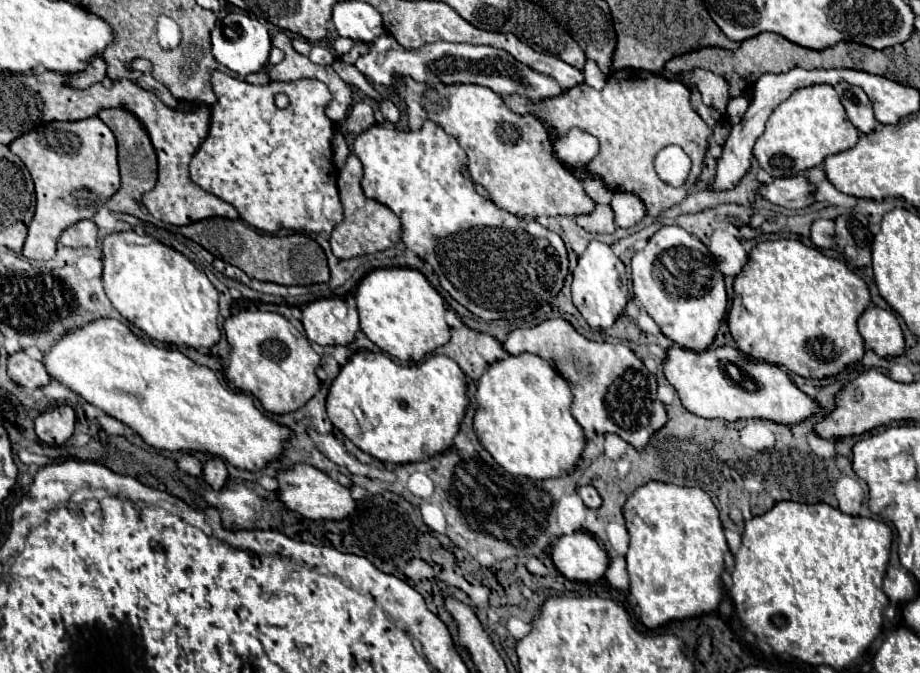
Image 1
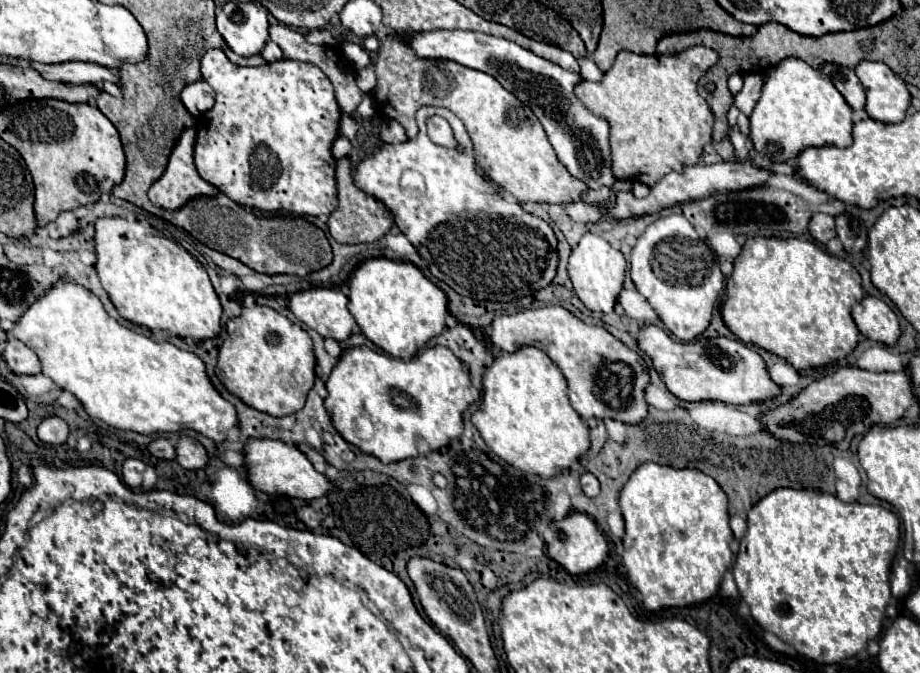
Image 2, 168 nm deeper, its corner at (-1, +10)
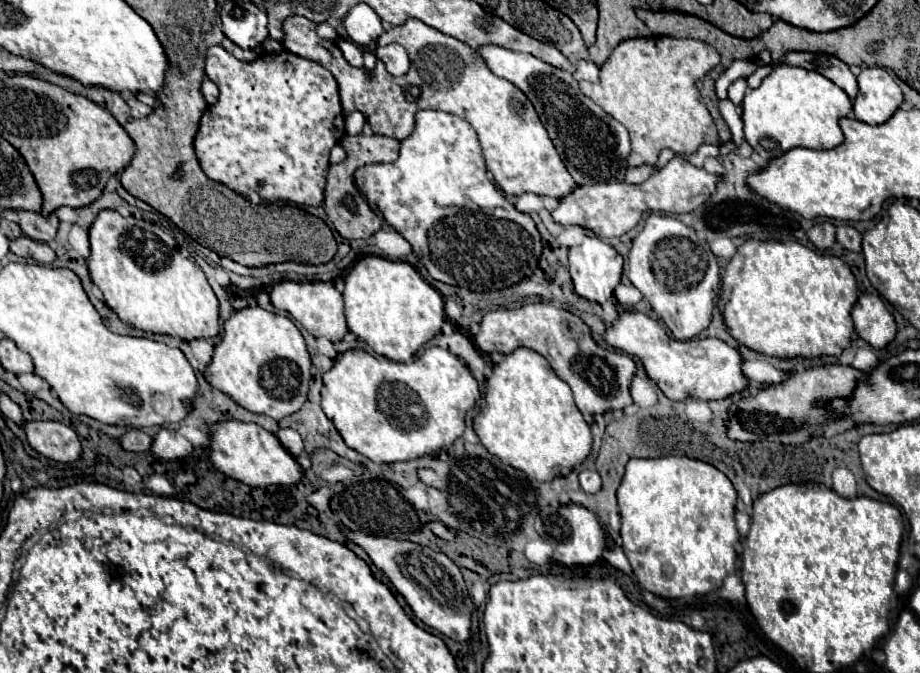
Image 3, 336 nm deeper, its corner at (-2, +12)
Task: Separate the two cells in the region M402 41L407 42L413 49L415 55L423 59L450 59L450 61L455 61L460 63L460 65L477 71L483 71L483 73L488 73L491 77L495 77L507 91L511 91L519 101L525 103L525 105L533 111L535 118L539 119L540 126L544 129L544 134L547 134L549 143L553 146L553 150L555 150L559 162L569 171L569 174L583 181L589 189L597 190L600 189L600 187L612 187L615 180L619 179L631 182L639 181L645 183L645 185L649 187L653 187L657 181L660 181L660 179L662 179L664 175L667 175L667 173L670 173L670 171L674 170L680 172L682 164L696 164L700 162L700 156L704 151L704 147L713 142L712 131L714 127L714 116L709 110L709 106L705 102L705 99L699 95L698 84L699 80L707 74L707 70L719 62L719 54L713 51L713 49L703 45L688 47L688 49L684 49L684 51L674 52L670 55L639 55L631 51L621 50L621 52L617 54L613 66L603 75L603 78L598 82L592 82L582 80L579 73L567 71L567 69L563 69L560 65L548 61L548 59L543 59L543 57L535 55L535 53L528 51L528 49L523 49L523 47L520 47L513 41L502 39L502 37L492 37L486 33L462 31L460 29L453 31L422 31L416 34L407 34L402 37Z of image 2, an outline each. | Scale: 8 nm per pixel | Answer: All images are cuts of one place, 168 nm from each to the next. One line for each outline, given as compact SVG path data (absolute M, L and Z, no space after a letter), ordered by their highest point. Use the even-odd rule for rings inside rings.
M422 31L407 34L402 41L407 42L415 55L423 59L450 59L495 77L507 91L511 91L533 111L559 162L569 174L583 181L589 189L613 186L616 177L612 171L610 125L602 116L591 113L575 95L574 88L582 80L579 73L567 71L513 41L476 31Z
M695 45L694 47L688 47L684 51L674 52L670 55L644 55L632 53L631 51L621 50L617 54L617 58L613 62L611 69L603 75L603 78L598 82L581 80L577 86L574 88L575 95L578 96L580 101L583 102L587 109L594 113L594 115L602 116L610 125L610 148L611 148L611 158L612 158L612 171L615 175L616 180L622 179L627 181L639 181L645 183L649 187L653 187L657 181L660 181L670 173L670 171L680 172L682 164L696 164L701 161L701 153L704 151L704 147L707 144L712 144L712 131L714 127L714 116L713 113L709 110L709 106L705 102L705 99L699 95L698 84L699 80L707 74L707 70L713 65L719 62L719 54L716 51L709 47L703 45Z

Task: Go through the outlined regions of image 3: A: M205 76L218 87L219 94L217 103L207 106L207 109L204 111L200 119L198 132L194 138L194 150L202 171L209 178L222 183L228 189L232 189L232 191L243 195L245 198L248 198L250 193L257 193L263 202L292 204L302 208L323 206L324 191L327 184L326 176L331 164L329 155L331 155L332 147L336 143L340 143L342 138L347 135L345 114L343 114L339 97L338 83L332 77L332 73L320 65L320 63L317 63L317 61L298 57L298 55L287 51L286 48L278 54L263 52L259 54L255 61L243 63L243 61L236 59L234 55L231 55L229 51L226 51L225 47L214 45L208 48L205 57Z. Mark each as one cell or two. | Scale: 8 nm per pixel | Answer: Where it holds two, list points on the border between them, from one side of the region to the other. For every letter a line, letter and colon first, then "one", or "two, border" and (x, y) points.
A: one

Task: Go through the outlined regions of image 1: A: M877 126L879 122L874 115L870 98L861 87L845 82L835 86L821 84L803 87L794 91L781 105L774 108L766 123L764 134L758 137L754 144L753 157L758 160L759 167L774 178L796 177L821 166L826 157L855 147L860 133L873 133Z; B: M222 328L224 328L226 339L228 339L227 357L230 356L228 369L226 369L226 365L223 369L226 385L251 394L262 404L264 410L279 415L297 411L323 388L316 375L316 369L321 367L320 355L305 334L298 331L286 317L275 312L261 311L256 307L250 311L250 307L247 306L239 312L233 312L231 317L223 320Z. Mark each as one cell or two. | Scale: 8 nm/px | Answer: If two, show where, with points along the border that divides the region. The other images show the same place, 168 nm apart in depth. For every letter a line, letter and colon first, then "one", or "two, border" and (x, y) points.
A: two, border (834, 86), (833, 88), (845, 111), (846, 119), (859, 133)
B: one

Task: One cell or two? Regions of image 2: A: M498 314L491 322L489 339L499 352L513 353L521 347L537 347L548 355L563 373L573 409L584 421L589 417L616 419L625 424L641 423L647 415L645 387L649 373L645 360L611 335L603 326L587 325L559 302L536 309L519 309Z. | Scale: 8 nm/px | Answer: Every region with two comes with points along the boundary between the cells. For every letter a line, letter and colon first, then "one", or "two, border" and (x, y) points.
A: one

